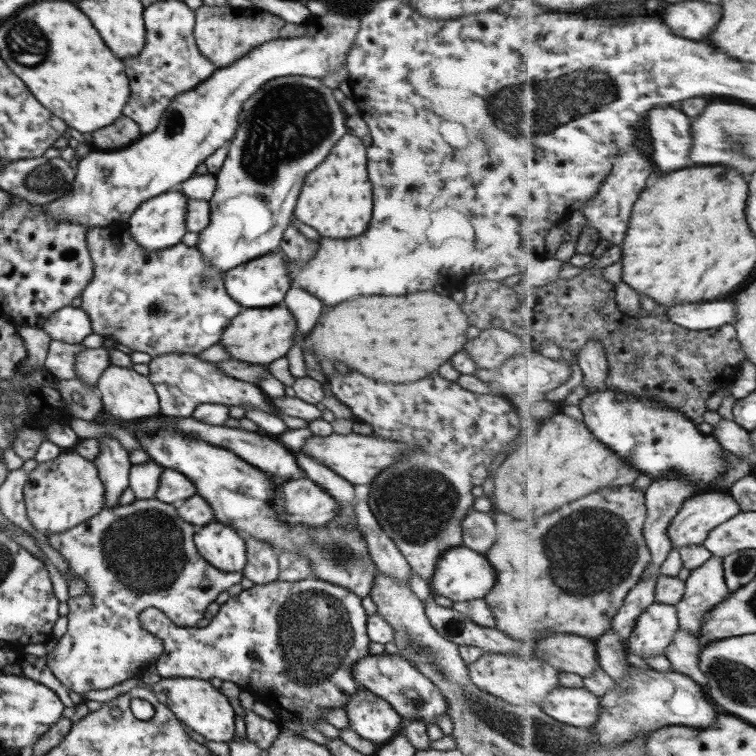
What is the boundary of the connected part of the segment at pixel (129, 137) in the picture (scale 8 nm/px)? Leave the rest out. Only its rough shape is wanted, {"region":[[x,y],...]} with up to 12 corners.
{"region":[[121,116],[91,132],[91,148],[119,150],[142,137],[137,124]]}

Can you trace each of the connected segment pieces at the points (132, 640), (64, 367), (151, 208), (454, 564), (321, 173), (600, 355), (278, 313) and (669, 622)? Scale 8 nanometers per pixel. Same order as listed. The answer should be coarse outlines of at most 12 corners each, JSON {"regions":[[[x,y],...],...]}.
{"regions":[[[153,498],[46,536],[66,562],[66,632],[45,656],[84,696],[162,652],[152,607],[195,627],[241,582]],[[50,340],[43,369],[55,380],[77,378],[83,345]],[[188,197],[143,201],[122,225],[139,248],[171,248],[186,234]],[[465,546],[444,550],[431,594],[453,603],[484,599],[489,562]],[[345,134],[303,180],[293,216],[323,238],[367,228],[367,149]],[[589,339],[577,361],[591,393],[609,388],[602,342]],[[285,307],[243,308],[218,342],[233,360],[266,365],[291,348]],[[655,602],[627,639],[643,659],[666,655],[678,606]]]}

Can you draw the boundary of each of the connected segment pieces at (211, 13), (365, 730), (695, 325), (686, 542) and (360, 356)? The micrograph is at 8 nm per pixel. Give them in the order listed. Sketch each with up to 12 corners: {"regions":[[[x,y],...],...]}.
{"regions":[[[202,4],[192,35],[209,62],[230,65],[278,39],[282,18],[253,6]],[[358,688],[342,706],[349,728],[386,743],[402,718]],[[731,299],[669,308],[668,319],[691,330],[736,321]],[[728,490],[687,499],[668,528],[678,551],[742,511]],[[433,290],[353,298],[315,352],[415,382],[461,350],[467,318]]]}

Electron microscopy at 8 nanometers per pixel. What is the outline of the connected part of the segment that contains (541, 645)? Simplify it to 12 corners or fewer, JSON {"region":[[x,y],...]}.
{"region":[[553,634],[537,658],[563,672],[591,676],[597,641]]}

